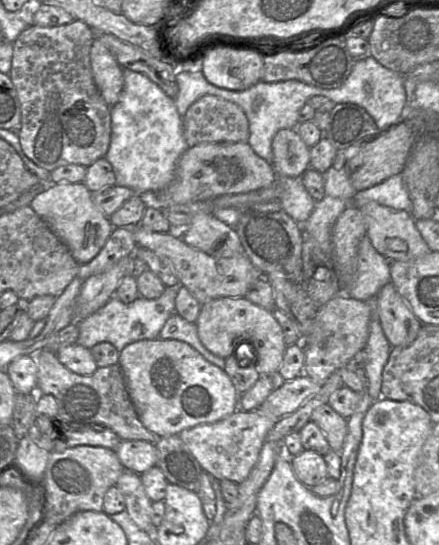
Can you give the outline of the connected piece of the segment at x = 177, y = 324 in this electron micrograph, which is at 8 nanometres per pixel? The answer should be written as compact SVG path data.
M173 313L159 332L161 339L175 339L187 342L198 351L207 361L224 369L225 360L210 352L200 341L195 322L188 322L177 313Z

